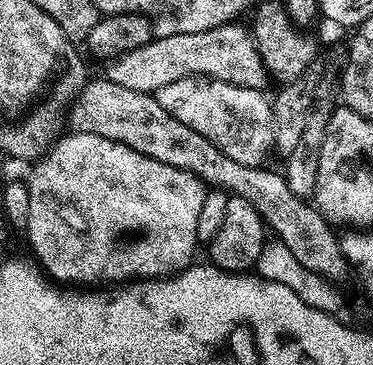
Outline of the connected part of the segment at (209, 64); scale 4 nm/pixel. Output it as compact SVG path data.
M239 22L224 23L221 27L206 29L202 33L178 33L174 37L154 37L142 49L134 49L120 59L107 64L106 78L118 85L126 85L126 89L134 89L138 93L155 93L162 85L170 85L170 81L182 81L191 75L205 75L218 81L226 81L230 85L249 87L255 91L264 91L270 82L268 68L256 48L256 40L247 26L239 27Z

